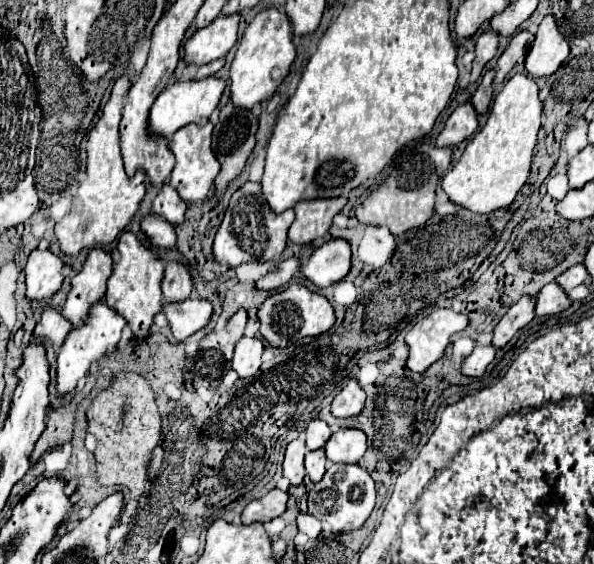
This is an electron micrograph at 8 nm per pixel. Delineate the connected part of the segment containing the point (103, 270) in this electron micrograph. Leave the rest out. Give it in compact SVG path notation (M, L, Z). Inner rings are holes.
M100 248L90 250L82 270L72 280L72 290L68 294L66 304L60 308L60 314L72 322L72 326L80 326L86 322L86 314L90 314L90 306L94 302L104 300L106 282L112 274L112 258Z

